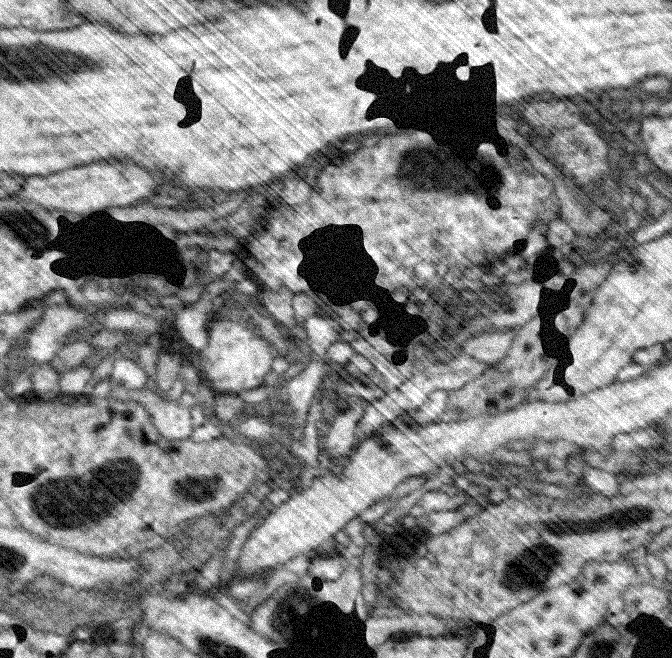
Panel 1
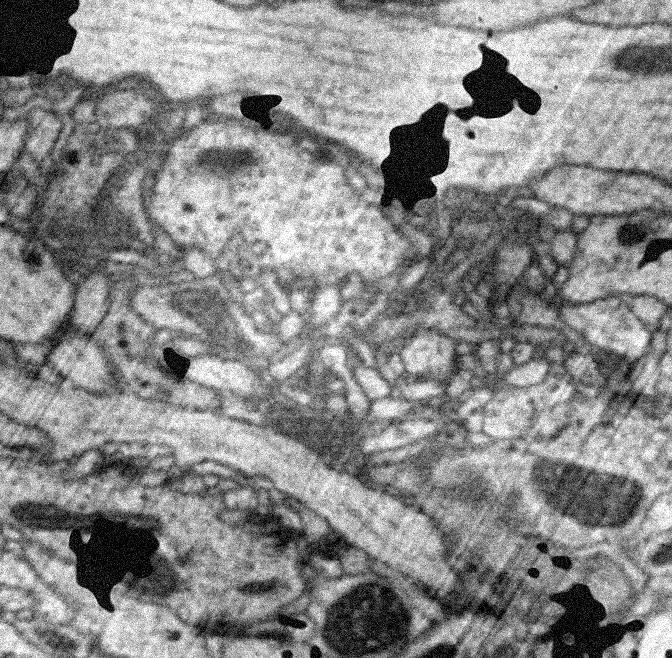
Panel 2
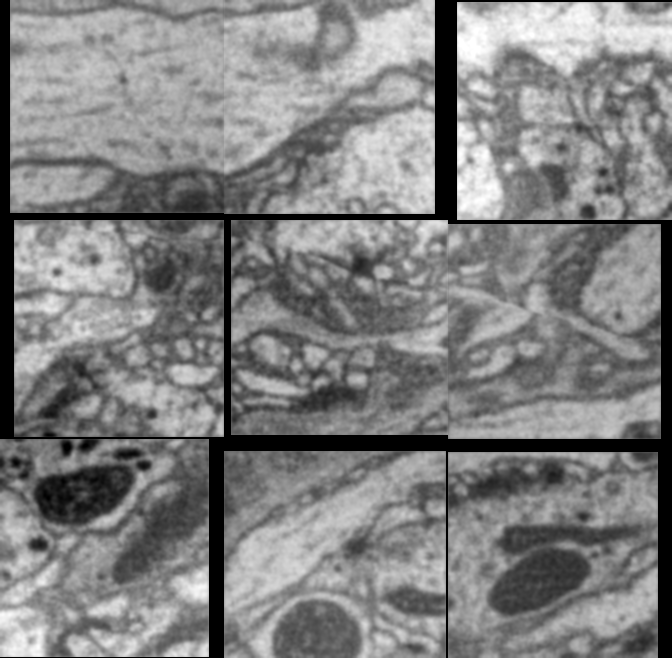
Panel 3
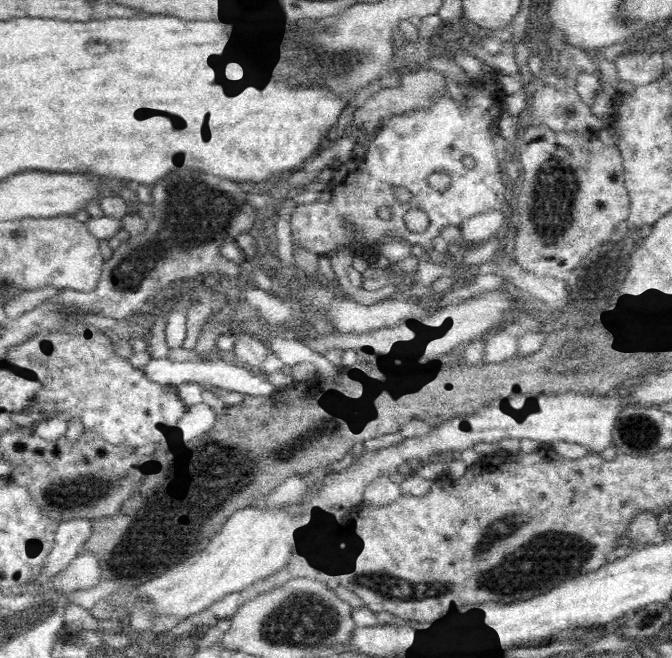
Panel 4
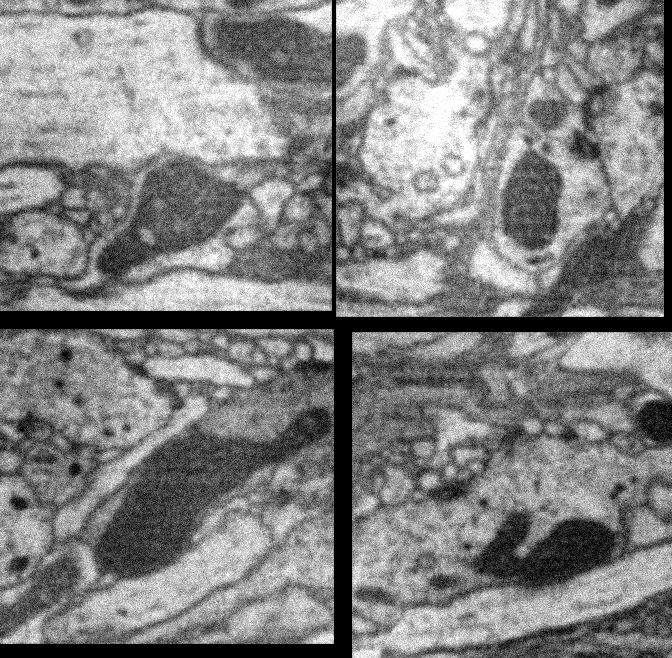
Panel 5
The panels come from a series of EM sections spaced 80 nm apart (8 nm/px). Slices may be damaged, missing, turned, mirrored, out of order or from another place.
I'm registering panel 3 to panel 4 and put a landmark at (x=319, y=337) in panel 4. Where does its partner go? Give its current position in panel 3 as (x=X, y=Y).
(x=342, y=336)

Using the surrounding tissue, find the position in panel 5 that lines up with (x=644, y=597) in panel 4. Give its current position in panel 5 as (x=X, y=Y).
(x=668, y=587)

